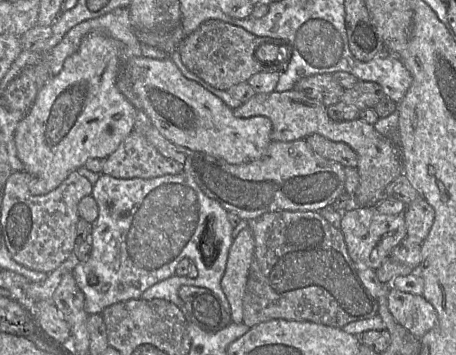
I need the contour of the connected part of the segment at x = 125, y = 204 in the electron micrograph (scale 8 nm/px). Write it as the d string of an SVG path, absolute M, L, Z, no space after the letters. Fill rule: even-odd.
M185 172L151 179L118 179L102 174L94 184L91 194L98 205L98 218L90 236L92 245L88 261L80 262L72 271L78 287L85 296L85 311L89 315L102 314L111 305L131 299L163 299L175 304L192 322L178 291L182 286L207 288L214 292L226 311L231 312L229 302L221 287L230 247L235 239L228 211L216 200L208 197L197 183ZM201 244L212 247L212 261L207 262ZM190 259L198 270L196 278L175 274L179 262Z

